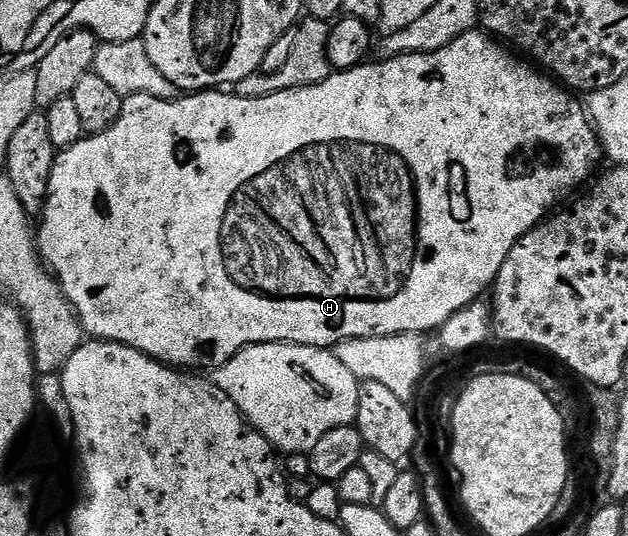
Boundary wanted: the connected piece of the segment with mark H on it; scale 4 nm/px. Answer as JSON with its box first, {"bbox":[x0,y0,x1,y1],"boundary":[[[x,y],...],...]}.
{"bbox":[36,29,603,369],"boundary":[[[481,29],[464,33],[456,37],[452,45],[444,45],[444,49],[427,55],[397,55],[391,59],[383,58],[381,62],[367,61],[361,67],[353,67],[347,71],[334,71],[327,79],[320,81],[320,85],[288,89],[284,93],[272,93],[272,97],[259,99],[245,99],[233,93],[223,93],[218,89],[186,93],[177,99],[157,99],[151,95],[127,95],[122,100],[120,117],[111,127],[104,129],[98,135],[86,135],[76,145],[59,150],[54,157],[52,177],[48,181],[48,197],[42,207],[40,216],[42,224],[39,227],[37,224],[36,227],[36,246],[43,263],[46,264],[47,271],[58,280],[62,292],[66,294],[68,301],[78,314],[83,332],[98,341],[119,343],[128,345],[132,349],[140,349],[140,353],[150,355],[175,369],[202,369],[198,367],[217,369],[225,365],[233,355],[243,351],[245,347],[251,347],[253,343],[298,343],[302,347],[330,349],[340,341],[356,337],[388,337],[407,333],[427,333],[426,331],[434,333],[441,329],[457,311],[464,309],[470,303],[481,300],[485,296],[482,294],[485,291],[487,294],[488,289],[493,288],[494,278],[500,273],[516,241],[520,241],[534,227],[543,222],[559,206],[557,203],[565,195],[573,196],[575,194],[573,191],[595,174],[594,166],[598,163],[598,155],[600,159],[603,154],[602,145],[598,141],[598,132],[594,130],[585,106],[581,102],[577,103],[574,100],[577,98],[567,88],[559,85],[553,78],[547,77],[541,70],[535,69],[525,58],[519,57],[513,50],[507,49],[499,40],[487,35]]]}

